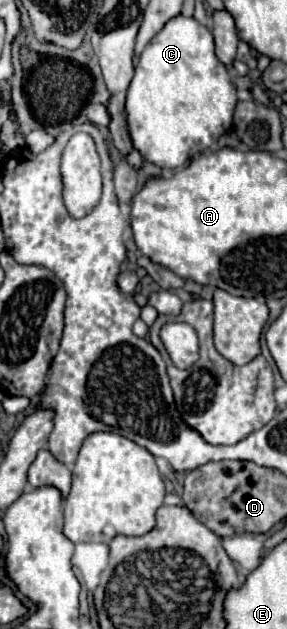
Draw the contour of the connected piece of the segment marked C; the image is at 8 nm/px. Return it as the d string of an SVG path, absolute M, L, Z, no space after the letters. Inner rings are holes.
M176 16L150 40L140 54L136 74L128 86L126 96L126 122L134 148L144 160L166 168L184 166L190 154L206 150L214 140L232 128L232 114L236 106L236 90L222 62L214 54L214 38L206 26L194 18Z

